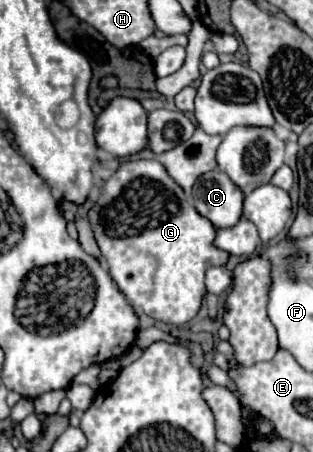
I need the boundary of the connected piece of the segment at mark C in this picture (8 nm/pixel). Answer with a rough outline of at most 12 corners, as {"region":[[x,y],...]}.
{"region":[[220,169],[196,179],[196,211],[234,227],[244,195]]}

